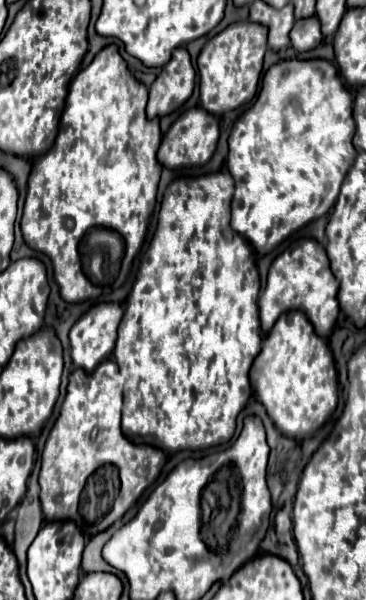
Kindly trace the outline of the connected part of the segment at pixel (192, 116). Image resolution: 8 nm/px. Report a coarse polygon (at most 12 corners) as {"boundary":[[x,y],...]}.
{"boundary":[[186,110],[166,132],[158,162],[166,168],[206,164],[218,120]]}

